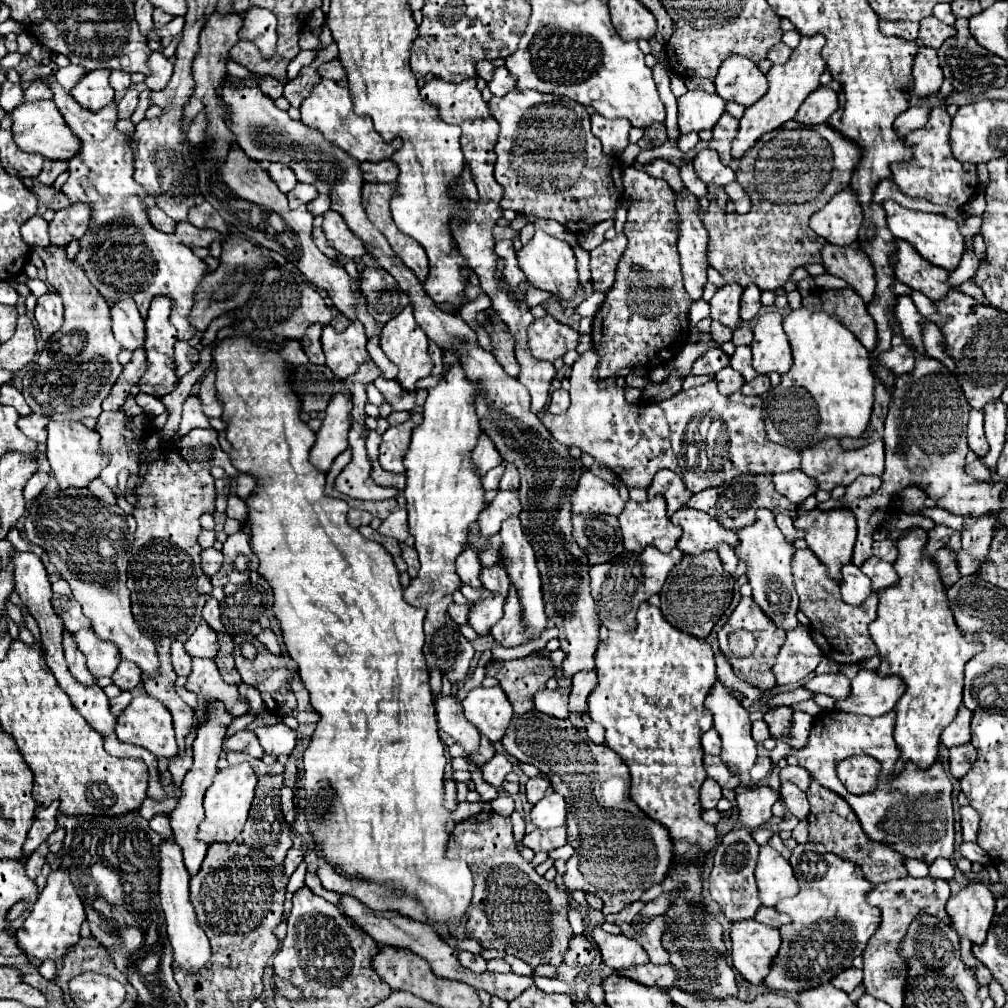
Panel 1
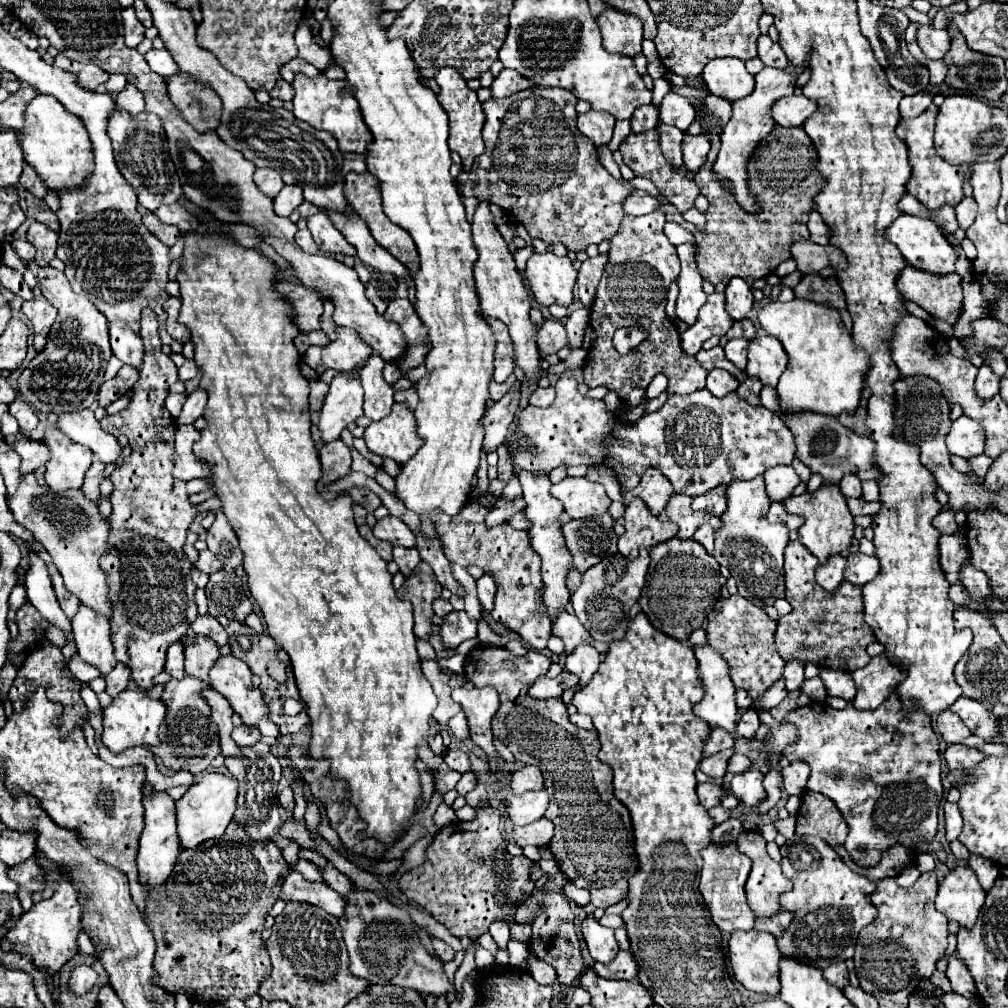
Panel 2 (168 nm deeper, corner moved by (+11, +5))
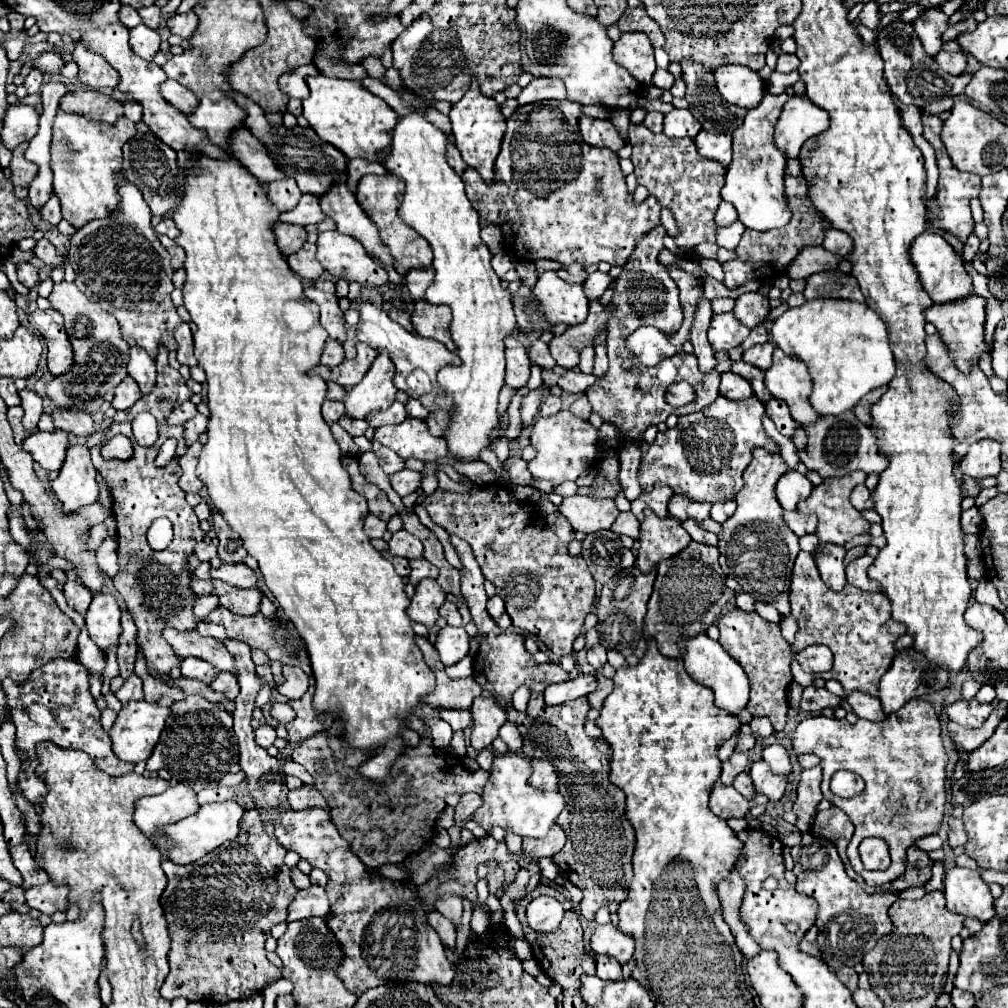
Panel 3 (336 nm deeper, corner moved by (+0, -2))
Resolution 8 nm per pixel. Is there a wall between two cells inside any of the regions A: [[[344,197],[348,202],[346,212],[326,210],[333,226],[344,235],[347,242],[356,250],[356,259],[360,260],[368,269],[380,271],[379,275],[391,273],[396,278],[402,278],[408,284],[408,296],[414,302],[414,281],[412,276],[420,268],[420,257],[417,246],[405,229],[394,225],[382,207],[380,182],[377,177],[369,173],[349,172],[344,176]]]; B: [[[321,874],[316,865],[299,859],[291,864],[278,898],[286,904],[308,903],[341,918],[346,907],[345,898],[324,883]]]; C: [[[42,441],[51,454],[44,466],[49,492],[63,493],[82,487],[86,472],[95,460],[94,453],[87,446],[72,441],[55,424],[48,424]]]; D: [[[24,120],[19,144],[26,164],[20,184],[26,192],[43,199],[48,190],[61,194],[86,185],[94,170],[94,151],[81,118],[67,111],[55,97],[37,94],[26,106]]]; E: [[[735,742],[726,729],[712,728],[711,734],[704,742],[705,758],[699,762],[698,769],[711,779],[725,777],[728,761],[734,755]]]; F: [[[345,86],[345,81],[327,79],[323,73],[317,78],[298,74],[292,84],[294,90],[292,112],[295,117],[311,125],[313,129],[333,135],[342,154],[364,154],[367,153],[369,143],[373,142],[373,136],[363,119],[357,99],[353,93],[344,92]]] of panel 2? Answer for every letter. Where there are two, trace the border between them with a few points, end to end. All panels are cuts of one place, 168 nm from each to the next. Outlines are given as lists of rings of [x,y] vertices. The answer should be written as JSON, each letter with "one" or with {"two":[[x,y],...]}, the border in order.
{"A":{"two":[[348,204],[366,223],[370,234],[412,275]]},"B":{"two":[[290,870],[296,870],[306,880],[322,881]]},"C":"one","D":{"two":[[25,164],[32,168],[47,190]]},"E":{"two":[[732,748],[723,749],[705,757]]},"F":"one"}

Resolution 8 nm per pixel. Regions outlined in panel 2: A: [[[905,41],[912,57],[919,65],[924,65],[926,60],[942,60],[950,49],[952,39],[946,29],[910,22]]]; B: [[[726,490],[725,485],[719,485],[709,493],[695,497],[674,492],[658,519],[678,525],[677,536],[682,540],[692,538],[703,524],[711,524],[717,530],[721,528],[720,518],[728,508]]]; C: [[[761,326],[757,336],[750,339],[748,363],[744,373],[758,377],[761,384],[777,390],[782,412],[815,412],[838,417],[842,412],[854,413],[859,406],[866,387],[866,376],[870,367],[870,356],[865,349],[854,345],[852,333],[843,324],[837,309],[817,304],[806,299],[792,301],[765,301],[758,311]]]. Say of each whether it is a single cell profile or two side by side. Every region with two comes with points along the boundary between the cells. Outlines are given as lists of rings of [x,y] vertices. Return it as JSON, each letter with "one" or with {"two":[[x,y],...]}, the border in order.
{"A":{"two":[[921,24],[917,30],[916,39],[926,59]]},"B":{"two":[[692,497],[691,506],[695,510],[702,510],[719,518]]},"C":{"two":[[760,331],[772,335],[780,343],[787,355],[787,363],[778,379],[776,388]]}}

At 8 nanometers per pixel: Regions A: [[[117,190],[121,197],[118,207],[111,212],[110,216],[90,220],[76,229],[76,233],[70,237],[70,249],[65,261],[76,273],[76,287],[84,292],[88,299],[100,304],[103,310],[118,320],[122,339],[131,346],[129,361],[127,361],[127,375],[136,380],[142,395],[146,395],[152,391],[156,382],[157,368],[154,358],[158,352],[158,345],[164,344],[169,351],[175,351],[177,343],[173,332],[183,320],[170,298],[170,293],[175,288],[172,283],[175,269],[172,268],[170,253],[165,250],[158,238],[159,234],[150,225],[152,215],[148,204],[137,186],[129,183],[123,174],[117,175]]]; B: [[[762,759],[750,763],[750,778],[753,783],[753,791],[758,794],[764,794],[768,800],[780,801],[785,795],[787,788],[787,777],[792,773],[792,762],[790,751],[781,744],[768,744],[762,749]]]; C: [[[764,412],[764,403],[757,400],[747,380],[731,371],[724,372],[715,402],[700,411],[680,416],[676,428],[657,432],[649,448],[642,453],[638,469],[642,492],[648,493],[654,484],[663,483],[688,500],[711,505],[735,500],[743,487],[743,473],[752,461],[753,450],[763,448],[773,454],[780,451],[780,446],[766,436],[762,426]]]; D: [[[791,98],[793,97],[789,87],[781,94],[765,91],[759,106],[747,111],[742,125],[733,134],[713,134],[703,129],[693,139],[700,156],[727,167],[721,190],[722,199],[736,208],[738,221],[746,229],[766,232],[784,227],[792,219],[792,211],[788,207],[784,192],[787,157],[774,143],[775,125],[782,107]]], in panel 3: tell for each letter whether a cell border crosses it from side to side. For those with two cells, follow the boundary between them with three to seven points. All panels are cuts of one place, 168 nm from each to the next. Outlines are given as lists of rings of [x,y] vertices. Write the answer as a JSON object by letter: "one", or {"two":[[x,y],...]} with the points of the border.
{"A":{"two":[[131,347],[138,345],[153,358]]},"B":{"two":[[763,759],[774,773],[786,777]]},"C":{"two":[[719,395],[721,394],[734,400],[743,400],[753,395]]},"D":{"two":[[732,134],[732,157],[730,163],[726,166]]}}

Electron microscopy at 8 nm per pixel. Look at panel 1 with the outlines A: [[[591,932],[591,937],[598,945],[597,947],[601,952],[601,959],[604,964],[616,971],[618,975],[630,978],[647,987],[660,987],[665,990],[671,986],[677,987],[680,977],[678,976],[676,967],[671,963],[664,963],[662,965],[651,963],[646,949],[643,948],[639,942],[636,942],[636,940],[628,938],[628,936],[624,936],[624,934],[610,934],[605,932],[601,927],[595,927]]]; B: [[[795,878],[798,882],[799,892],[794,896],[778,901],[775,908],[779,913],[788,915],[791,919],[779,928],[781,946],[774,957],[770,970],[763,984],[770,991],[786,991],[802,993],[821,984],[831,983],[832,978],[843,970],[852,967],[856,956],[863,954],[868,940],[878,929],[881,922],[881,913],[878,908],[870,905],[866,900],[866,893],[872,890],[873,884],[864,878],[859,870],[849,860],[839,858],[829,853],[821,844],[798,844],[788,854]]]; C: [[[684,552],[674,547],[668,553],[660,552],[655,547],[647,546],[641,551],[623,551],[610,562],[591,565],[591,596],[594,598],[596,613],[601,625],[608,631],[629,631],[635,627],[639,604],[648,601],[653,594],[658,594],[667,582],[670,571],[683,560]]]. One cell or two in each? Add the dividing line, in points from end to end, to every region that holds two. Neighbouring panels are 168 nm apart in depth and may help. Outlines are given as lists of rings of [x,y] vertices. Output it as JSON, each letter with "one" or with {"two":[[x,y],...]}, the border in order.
{"A":{"two":[[650,963],[633,965],[626,969],[619,969],[616,972]]},"B":"one","C":"one"}

